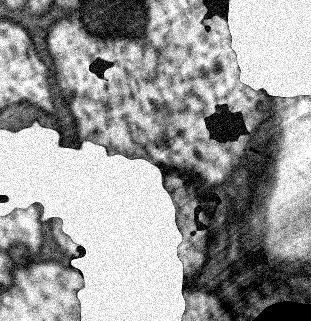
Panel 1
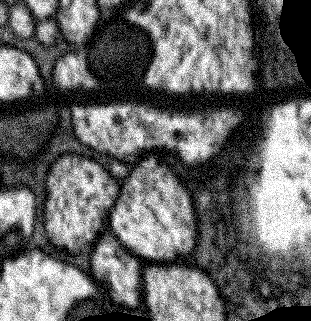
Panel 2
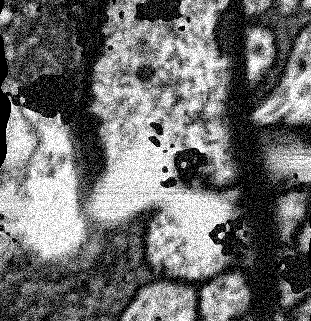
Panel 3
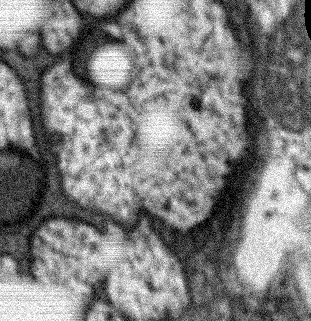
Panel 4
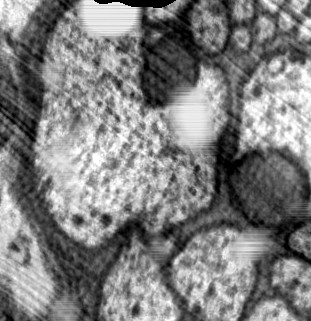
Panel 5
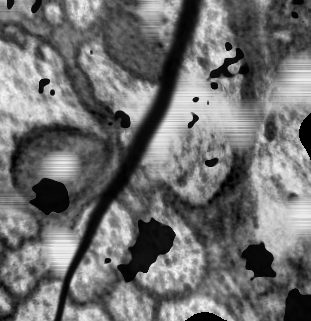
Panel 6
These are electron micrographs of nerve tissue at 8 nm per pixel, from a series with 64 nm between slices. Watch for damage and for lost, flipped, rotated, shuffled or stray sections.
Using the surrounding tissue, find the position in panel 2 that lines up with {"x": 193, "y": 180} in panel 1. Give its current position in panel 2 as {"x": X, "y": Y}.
{"x": 167, "y": 158}

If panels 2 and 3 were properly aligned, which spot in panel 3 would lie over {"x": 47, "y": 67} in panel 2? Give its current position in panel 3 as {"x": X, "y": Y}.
{"x": 285, "y": 38}

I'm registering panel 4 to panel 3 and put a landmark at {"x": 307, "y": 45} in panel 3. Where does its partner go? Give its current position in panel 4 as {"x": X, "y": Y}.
{"x": 3, "y": 80}

